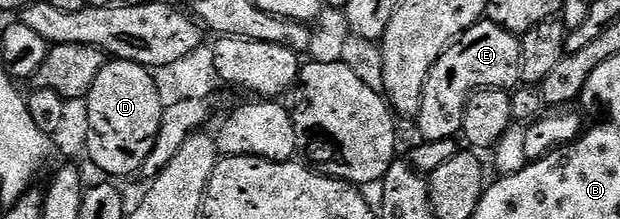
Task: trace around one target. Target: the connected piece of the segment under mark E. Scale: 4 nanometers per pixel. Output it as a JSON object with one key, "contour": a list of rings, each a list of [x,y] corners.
{"contour":[[[485,18],[470,27],[446,49],[428,74],[422,109],[416,117],[421,139],[426,142],[455,139],[462,131],[466,103],[474,93],[483,92],[486,88],[513,90],[519,87],[522,79],[520,60],[520,39],[515,33]]]}

